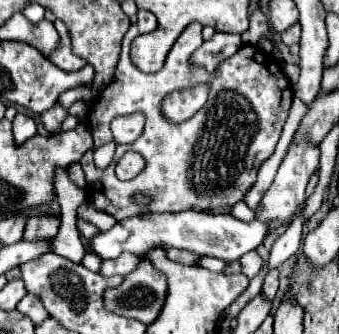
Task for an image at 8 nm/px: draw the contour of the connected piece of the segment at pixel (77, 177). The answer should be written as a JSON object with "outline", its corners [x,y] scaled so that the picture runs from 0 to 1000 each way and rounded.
{"outline":[[[212,491],[206,509],[201,509],[201,527],[212,527],[212,545],[236,563],[254,566],[260,554],[254,551],[254,533],[248,533],[248,515],[236,491]]]}

